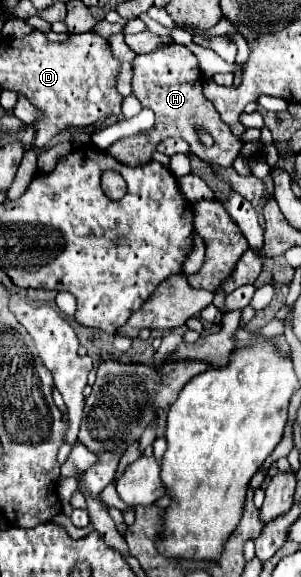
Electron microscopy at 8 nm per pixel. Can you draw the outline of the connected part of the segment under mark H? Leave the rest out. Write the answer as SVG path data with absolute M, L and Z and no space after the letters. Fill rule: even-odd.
M177 43L165 46L165 48L157 48L145 56L135 56L131 66L133 66L133 82L131 82L133 96L145 108L151 108L155 112L155 124L149 130L121 138L109 146L109 152L121 164L125 166L147 164L151 160L151 154L157 142L169 136L181 136L191 146L191 152L199 156L201 160L205 160L207 164L221 166L221 168L233 166L235 158L239 156L243 148L243 142L231 134L231 128L223 124L215 106L203 96L203 80L201 80L199 64L188 48ZM197 126L203 126L215 138L215 144L211 148L205 148L203 144L199 144L197 134L195 134Z

